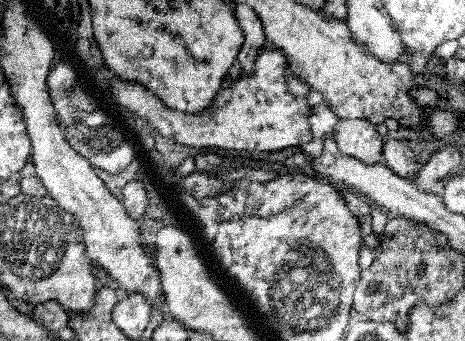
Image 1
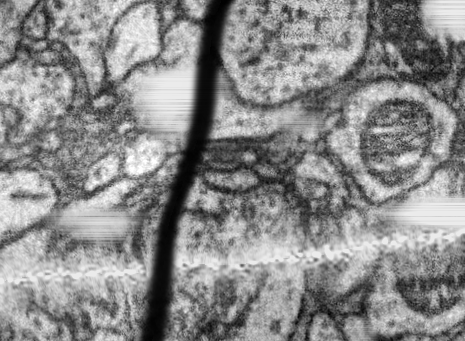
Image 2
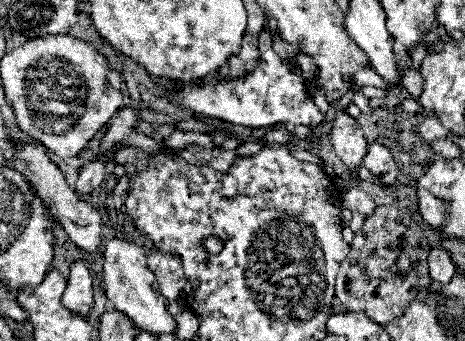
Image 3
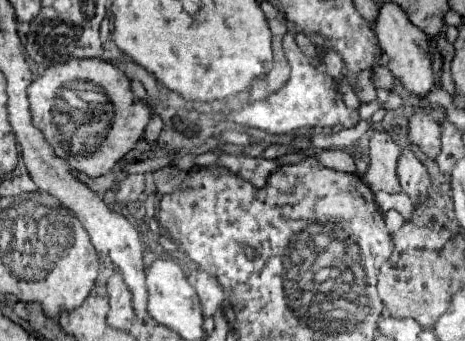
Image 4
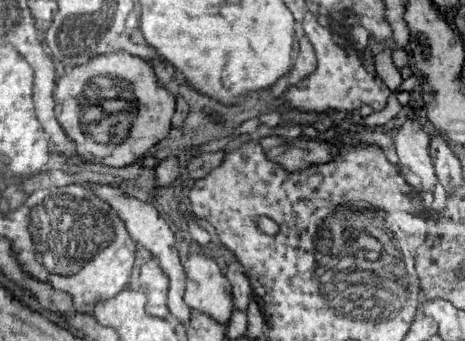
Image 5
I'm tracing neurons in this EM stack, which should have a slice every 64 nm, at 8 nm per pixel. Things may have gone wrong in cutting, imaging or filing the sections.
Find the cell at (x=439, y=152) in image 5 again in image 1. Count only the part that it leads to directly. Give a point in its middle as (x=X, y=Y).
(x=399, y=157)

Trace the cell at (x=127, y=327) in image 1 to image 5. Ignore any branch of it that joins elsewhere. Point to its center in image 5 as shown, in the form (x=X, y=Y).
(x=154, y=282)

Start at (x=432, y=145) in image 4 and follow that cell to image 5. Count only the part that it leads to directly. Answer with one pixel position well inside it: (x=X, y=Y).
(x=439, y=51)

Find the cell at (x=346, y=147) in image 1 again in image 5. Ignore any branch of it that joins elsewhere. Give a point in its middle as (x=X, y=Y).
(x=412, y=144)

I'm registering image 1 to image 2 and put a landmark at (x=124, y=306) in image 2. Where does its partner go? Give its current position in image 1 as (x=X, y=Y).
(x=356, y=304)

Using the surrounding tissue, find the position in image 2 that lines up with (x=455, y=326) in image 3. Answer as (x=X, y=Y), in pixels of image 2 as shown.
(x=0, y=336)

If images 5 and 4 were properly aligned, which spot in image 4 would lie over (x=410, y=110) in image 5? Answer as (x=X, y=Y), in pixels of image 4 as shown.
(x=382, y=130)

